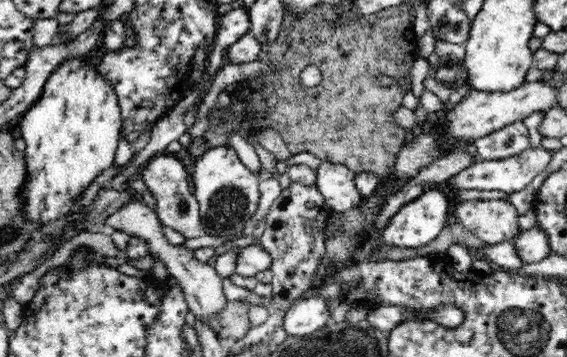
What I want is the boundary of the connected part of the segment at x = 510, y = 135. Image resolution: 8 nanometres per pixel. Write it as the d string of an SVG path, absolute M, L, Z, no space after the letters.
M523 122L510 123L474 142L482 160L500 160L530 148L530 134Z

